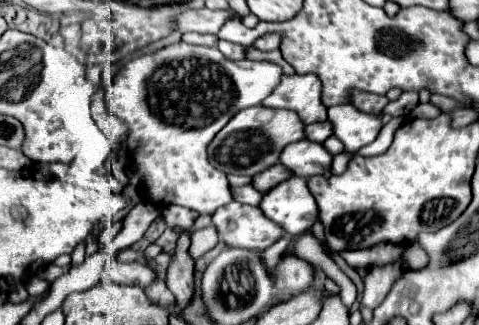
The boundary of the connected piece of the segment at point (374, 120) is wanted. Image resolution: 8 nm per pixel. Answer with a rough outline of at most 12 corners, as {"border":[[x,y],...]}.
{"border":[[352,104],[330,106],[334,136],[350,152],[374,142],[380,116]]}

